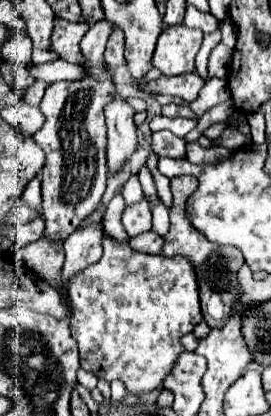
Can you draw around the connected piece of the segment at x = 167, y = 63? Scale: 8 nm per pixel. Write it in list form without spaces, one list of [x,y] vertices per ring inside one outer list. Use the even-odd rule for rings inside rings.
[[[185,25],[167,27],[157,41],[153,53],[153,67],[163,75],[181,75],[195,71],[195,55],[203,43],[203,31]]]

